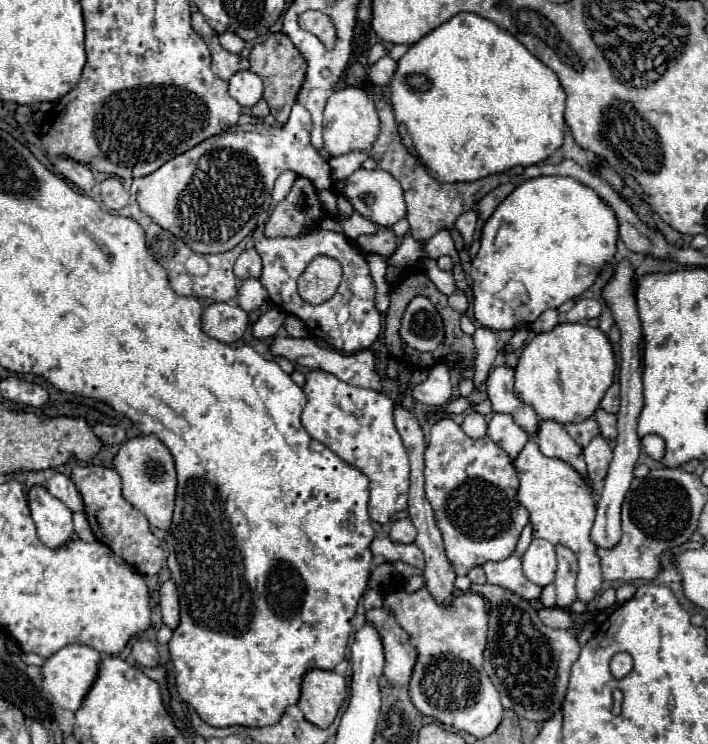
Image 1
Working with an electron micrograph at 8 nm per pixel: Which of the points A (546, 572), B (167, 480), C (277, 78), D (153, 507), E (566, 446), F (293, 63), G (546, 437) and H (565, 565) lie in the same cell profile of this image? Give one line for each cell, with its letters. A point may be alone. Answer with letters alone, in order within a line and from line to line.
A
B D
C F
E G
H

